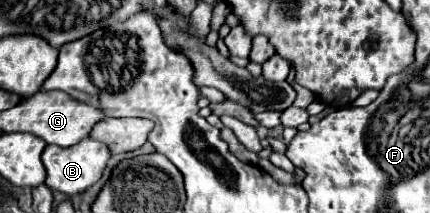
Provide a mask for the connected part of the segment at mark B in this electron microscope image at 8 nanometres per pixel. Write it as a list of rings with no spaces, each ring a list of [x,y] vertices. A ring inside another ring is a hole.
[[[85,138],[81,140],[77,146],[69,146],[69,148],[61,148],[61,146],[47,146],[43,152],[43,164],[47,168],[47,180],[45,184],[51,190],[59,190],[67,196],[75,196],[81,194],[85,190],[89,190],[103,174],[107,162],[111,158],[111,150],[109,146],[105,146],[103,142],[97,142],[93,138]]]

